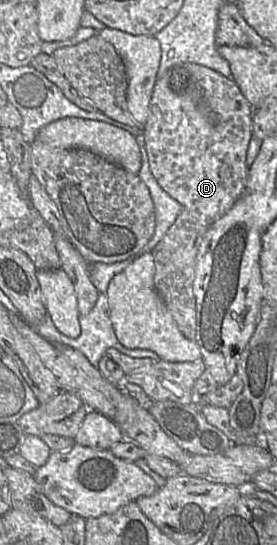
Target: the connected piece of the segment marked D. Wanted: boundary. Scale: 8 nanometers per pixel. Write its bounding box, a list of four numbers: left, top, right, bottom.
[143,63,253,225]

